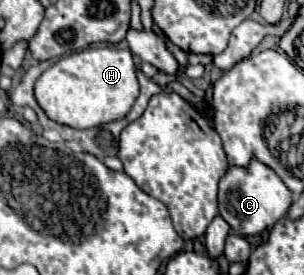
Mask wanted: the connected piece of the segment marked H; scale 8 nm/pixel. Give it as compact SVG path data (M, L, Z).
M108 45L88 47L58 59L40 75L34 91L36 101L52 121L74 129L90 129L126 117L140 93L132 53Z

